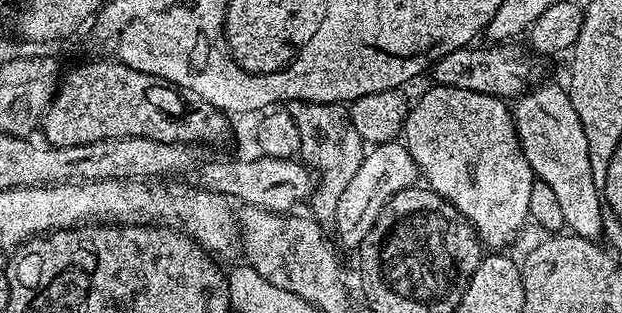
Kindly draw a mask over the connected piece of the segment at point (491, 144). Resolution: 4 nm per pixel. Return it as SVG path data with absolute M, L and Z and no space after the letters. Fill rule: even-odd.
M431 85L408 110L401 135L407 151L419 166L420 176L427 178L426 186L452 203L471 222L484 248L507 249L518 237L519 230L529 223L529 193L536 181L515 131L512 108L496 95Z

